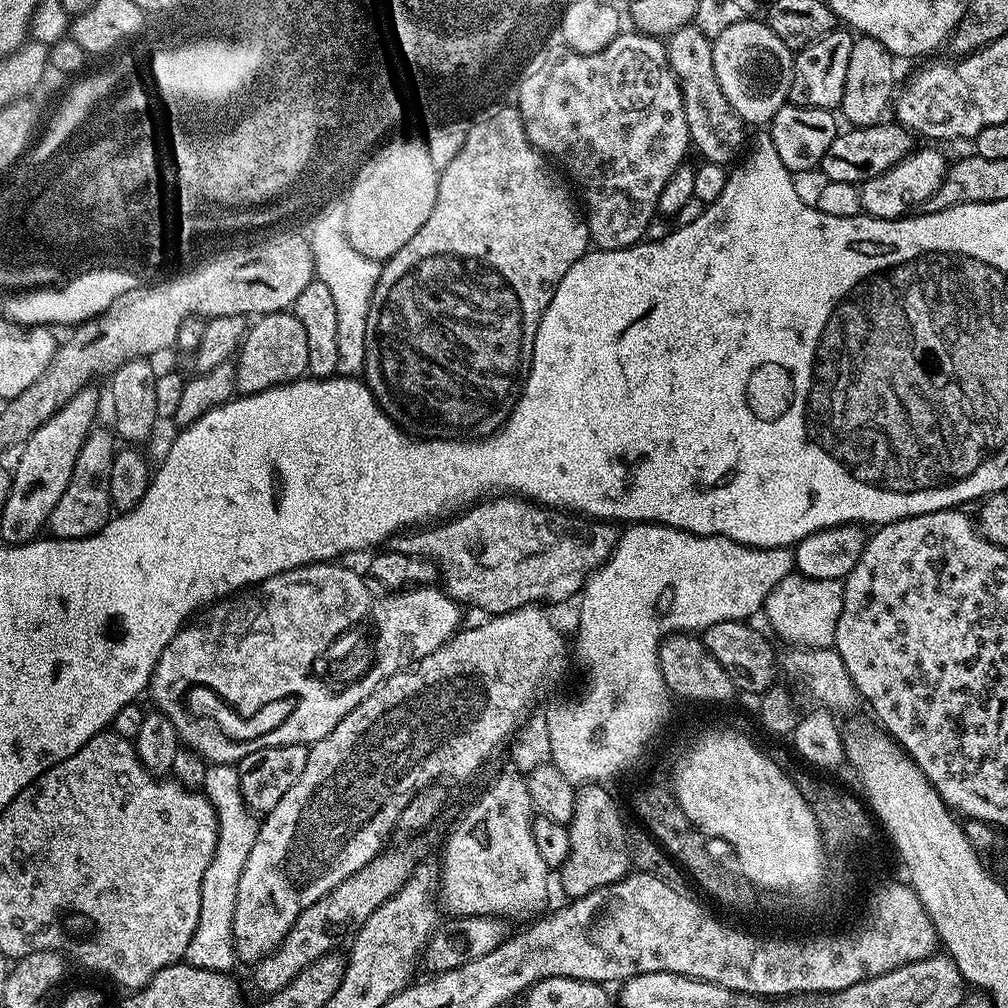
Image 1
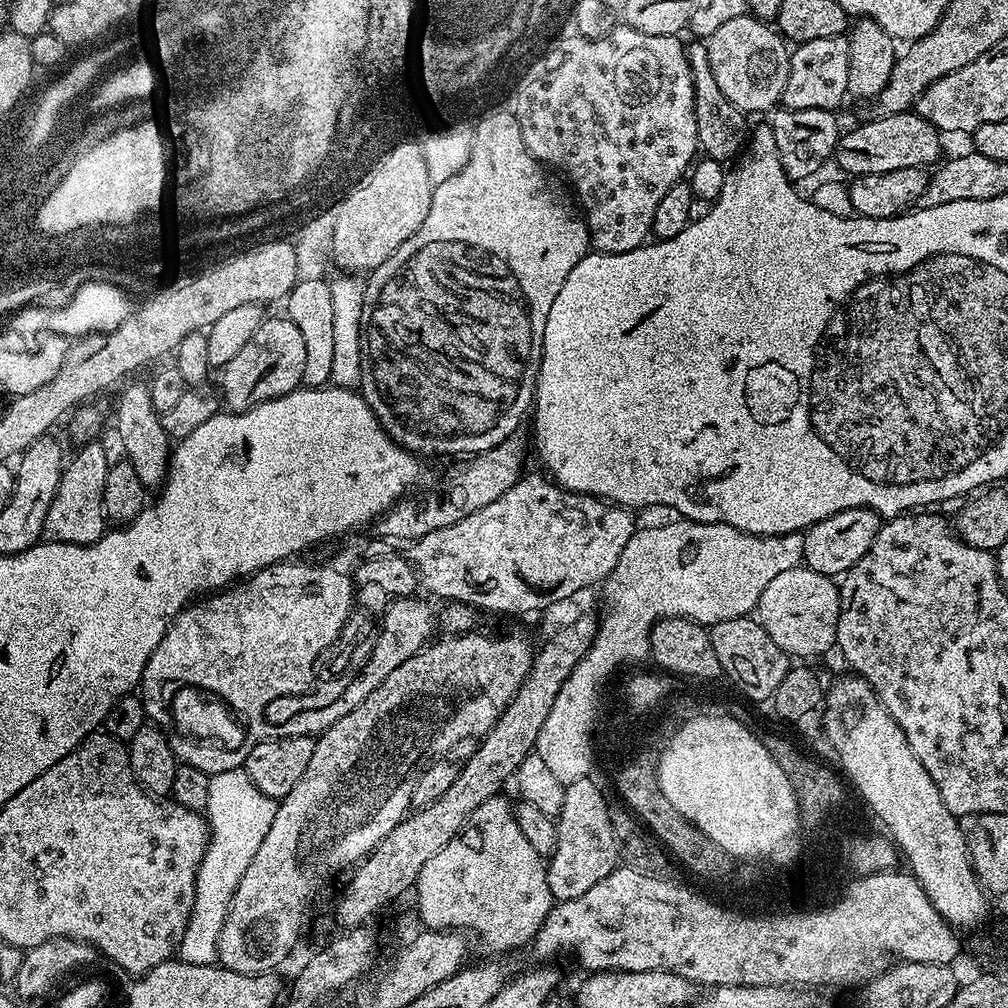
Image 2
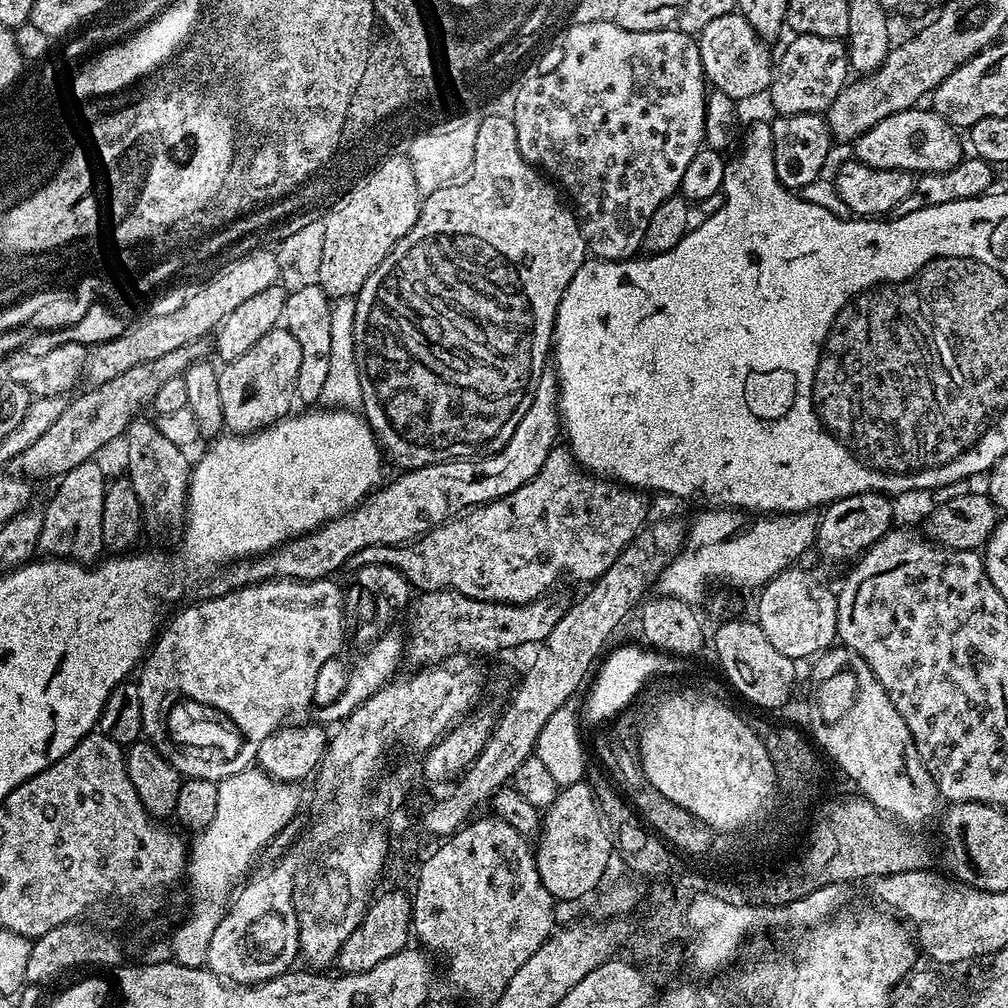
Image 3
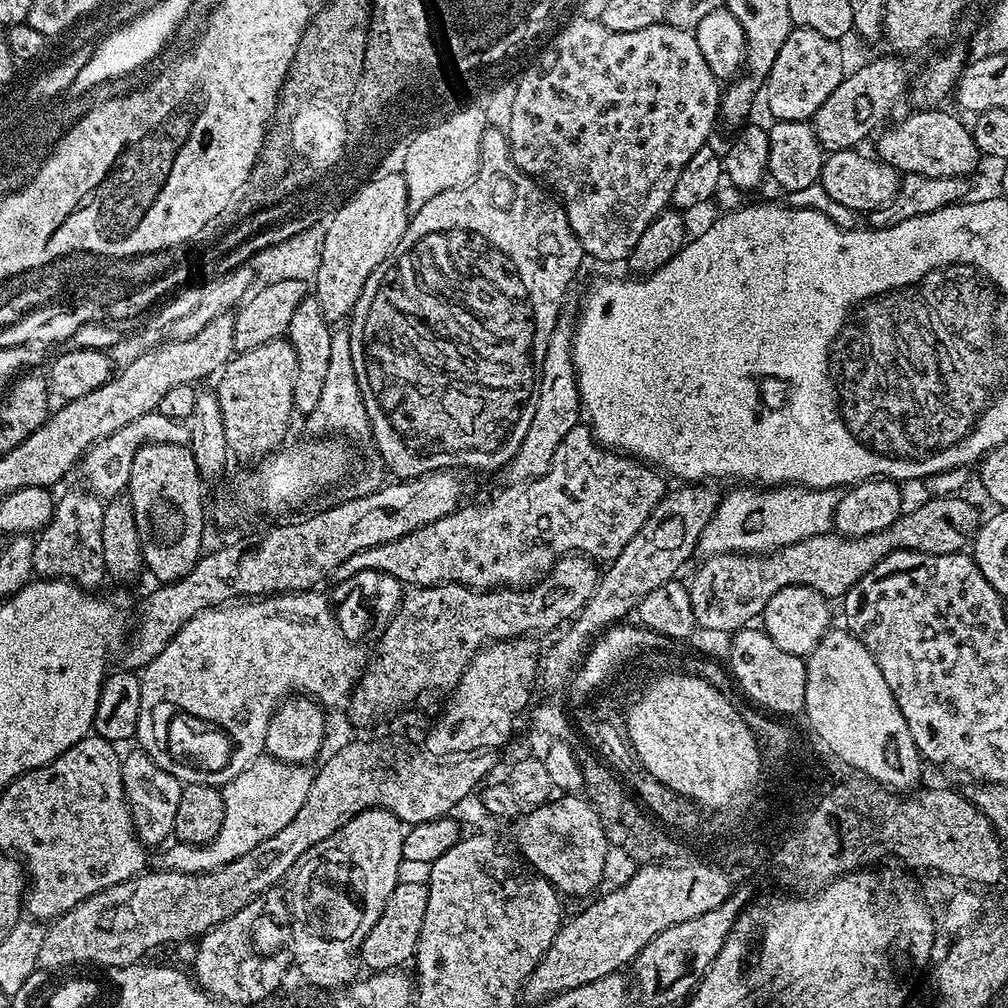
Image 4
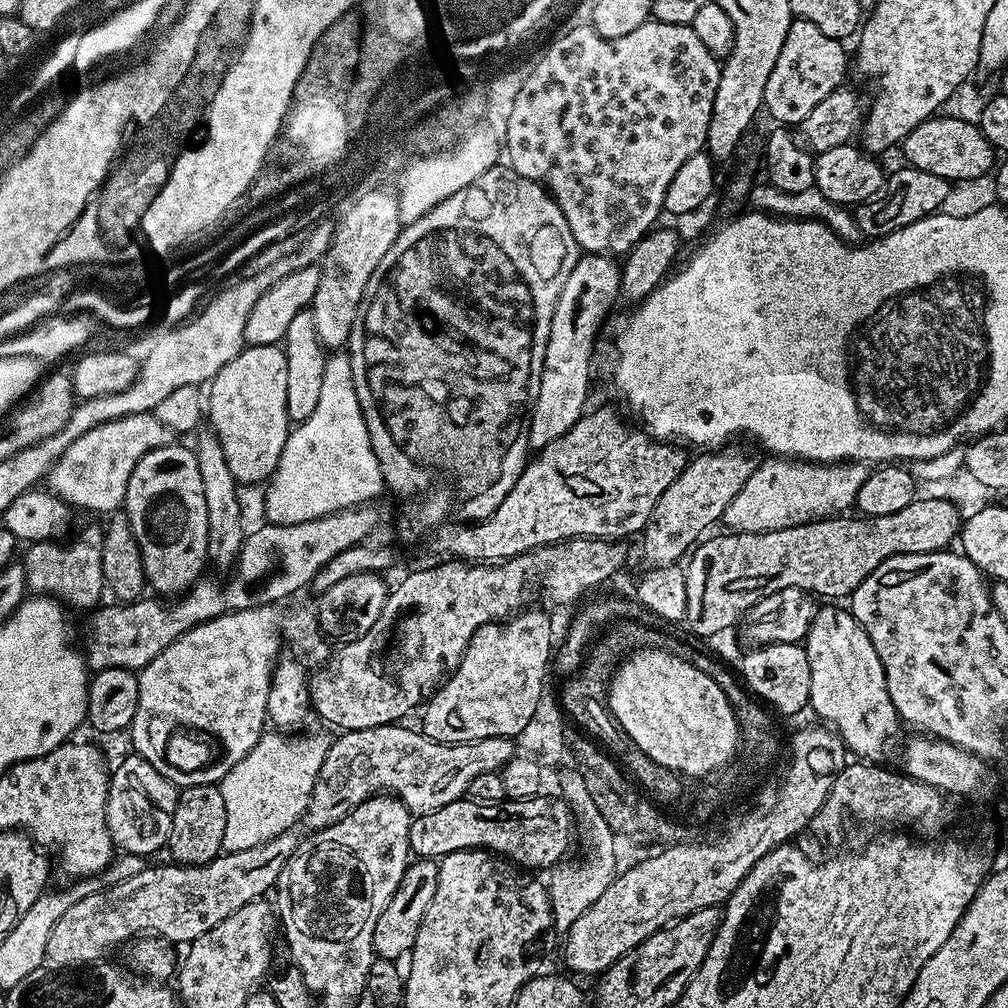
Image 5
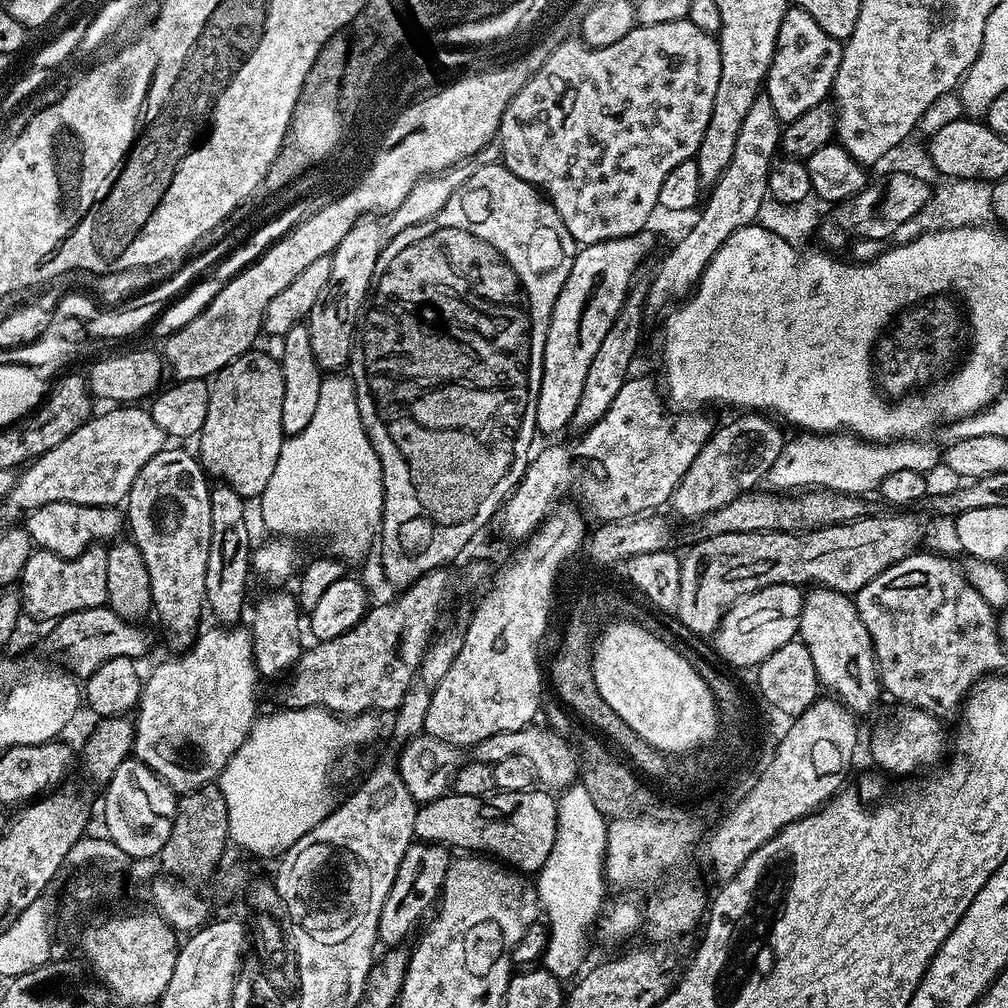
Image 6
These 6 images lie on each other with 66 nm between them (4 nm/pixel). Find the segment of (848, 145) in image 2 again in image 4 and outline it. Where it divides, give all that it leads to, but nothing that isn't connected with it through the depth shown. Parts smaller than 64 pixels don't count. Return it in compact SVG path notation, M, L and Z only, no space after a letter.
M944 110L919 111L902 117L893 128L885 127L880 132L875 137L875 140L877 139L876 149L874 149L875 155L883 163L894 166L897 172L901 174L922 174L926 178L950 178L951 176L971 177L971 172L982 163L980 151L972 137L971 127L967 123L963 124L958 117L951 116L948 112L940 112Z

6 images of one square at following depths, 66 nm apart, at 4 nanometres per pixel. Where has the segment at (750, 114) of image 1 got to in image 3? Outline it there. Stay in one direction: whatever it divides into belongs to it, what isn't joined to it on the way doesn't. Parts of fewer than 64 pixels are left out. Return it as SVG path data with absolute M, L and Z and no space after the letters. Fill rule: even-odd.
M739 11L722 14L706 25L698 37L700 57L707 83L719 95L728 96L735 102L748 100L759 92L767 93L774 75L774 52L741 16ZM768 47L768 48L767 48ZM716 87L716 88L715 88Z

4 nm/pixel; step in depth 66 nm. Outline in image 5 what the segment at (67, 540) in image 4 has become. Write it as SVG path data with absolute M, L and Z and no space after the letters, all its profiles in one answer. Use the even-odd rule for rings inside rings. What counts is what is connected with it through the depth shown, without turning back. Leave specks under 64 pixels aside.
M92 524L84 528L69 544L59 544L59 539L37 540L27 545L28 553L22 557L27 591L37 596L51 596L53 600L72 608L92 610L106 596L102 574L102 542L104 528ZM100 600L100 601L99 601ZM72 607L72 608L71 608Z

